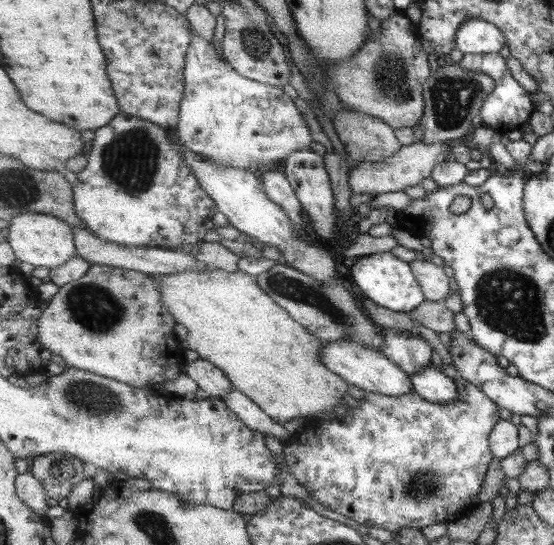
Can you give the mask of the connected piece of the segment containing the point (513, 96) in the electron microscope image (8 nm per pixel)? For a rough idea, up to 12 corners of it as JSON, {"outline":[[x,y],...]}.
{"outline":[[505,53],[466,55],[465,70],[496,79],[479,124],[500,134],[537,111]]}

